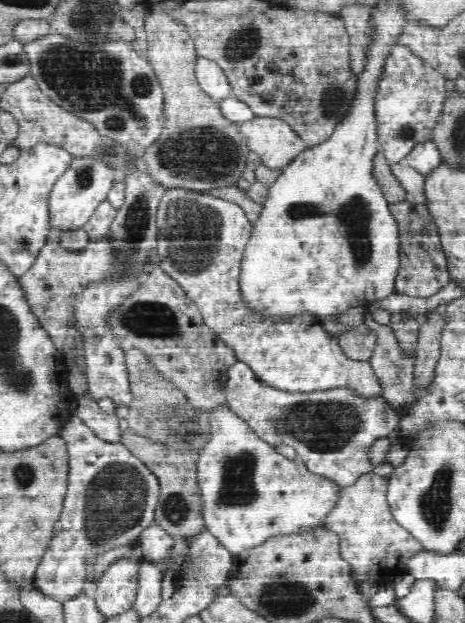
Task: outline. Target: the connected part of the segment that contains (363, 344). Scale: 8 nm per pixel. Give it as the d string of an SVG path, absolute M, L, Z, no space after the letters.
M362 321L356 326L344 329L337 336L348 357L369 361L379 345L379 331Z

